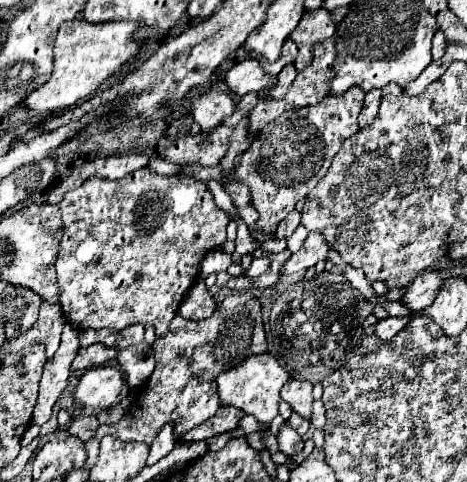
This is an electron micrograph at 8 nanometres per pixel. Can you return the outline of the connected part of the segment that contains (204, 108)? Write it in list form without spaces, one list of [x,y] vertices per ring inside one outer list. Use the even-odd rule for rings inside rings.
[[[207,89],[191,99],[193,119],[201,125],[201,129],[209,131],[221,123],[223,117],[231,115],[235,111],[235,101],[225,91]]]

